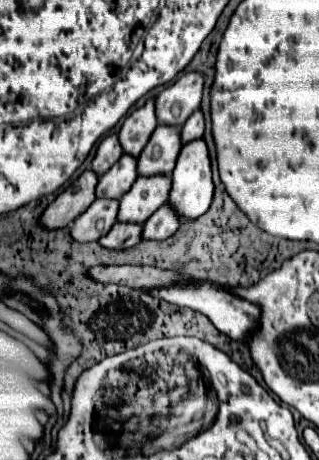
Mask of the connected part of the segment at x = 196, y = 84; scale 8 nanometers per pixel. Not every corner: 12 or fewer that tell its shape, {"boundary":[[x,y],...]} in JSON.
{"boundary":[[183,73],[157,95],[157,119],[181,127],[203,97],[205,75]]}

